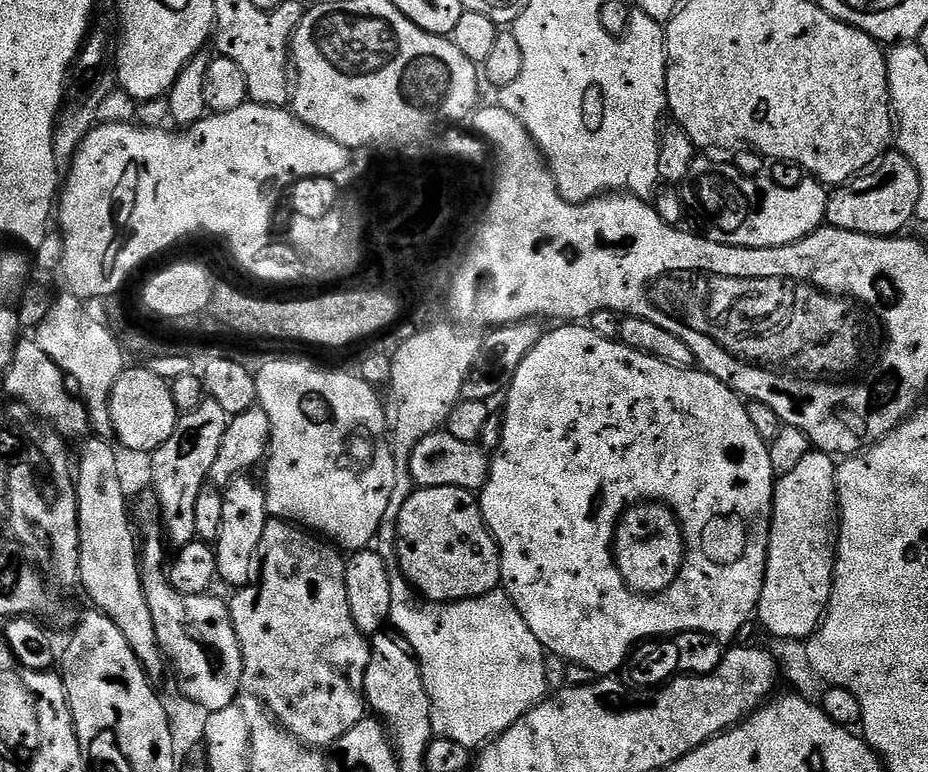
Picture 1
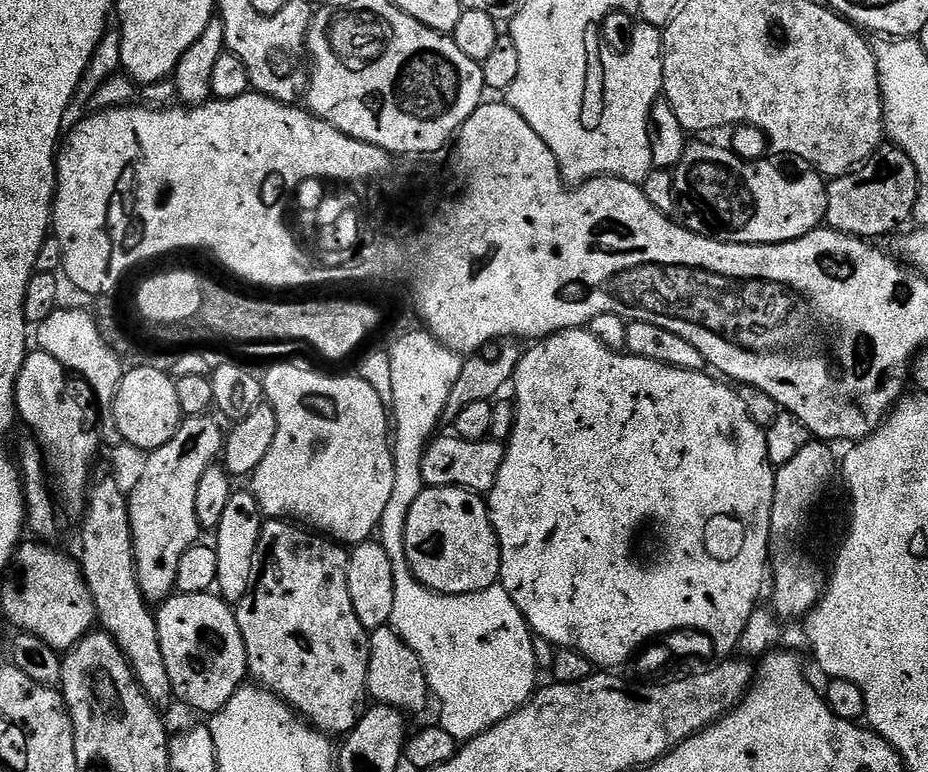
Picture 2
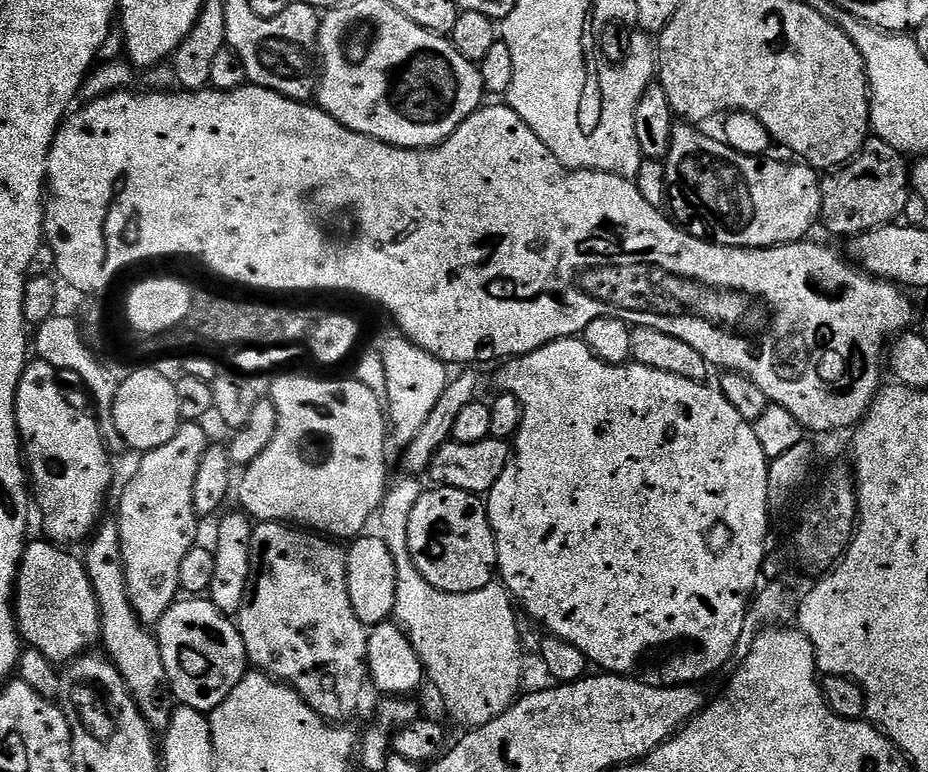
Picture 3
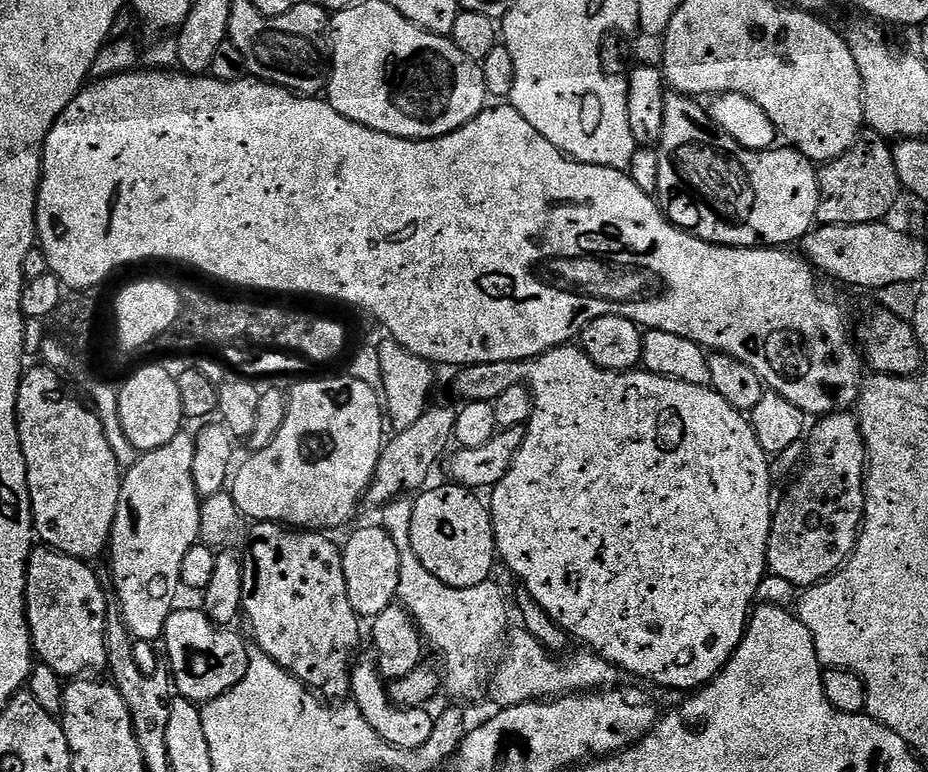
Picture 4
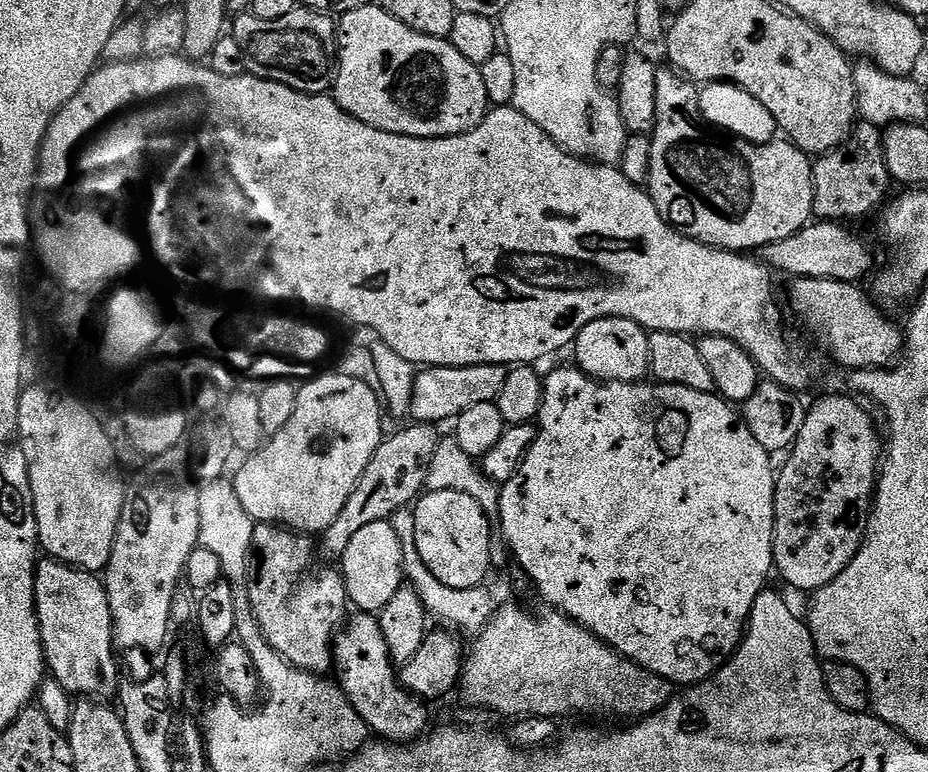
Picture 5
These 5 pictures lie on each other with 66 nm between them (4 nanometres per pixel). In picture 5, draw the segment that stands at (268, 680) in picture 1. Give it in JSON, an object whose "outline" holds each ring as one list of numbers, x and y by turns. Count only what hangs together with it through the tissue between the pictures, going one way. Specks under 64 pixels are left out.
{"outline":[[257,523,256,529,254,530,252,545,250,546,250,554,248,555,248,582,246,585,246,593,248,592,248,596,246,596,246,602,252,608,252,613,256,619,256,625,262,630,262,634,268,639,270,646,274,646,274,650,278,650,278,654,282,654,282,658,286,658,292,665,296,668,301,668,304,672,328,674,331,673,334,668,334,661,332,659,334,637,336,633,340,631,342,625,345,623,346,617,349,615,350,601,348,598,348,587,344,584,344,577,337,569,336,572,332,569,335,567,324,566,328,568,318,569,313,576,304,576,312,568,312,552,314,556,314,540,313,544,312,540,313,537,311,535,294,532,283,526]]}

